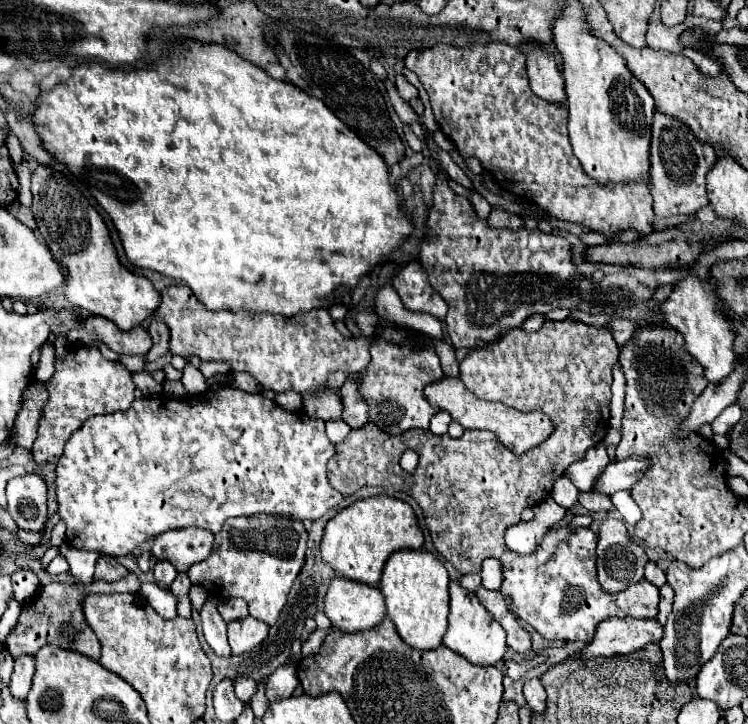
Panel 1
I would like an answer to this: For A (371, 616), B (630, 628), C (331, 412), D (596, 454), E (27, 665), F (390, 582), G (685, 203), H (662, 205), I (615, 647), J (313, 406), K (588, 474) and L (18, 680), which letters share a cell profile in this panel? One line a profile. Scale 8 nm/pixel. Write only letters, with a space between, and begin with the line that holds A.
A
B I
C J
D K
E L
F
G H

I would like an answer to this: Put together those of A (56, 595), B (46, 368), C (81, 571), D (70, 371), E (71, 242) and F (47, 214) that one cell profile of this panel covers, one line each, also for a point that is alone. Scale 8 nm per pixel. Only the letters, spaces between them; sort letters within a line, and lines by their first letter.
A
B
C
D
E F

